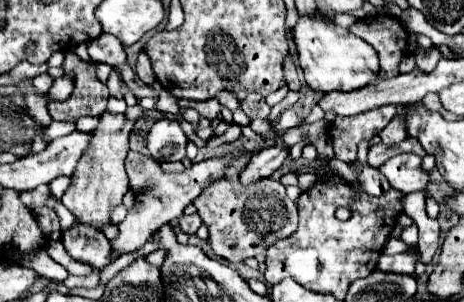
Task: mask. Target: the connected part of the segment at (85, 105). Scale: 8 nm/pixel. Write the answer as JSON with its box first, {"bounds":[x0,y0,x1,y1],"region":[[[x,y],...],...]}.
{"bounds":[48,51,108,121],"region":[[[68,51],[64,71],[74,71],[74,91],[62,103],[50,103],[48,111],[54,121],[76,121],[84,115],[100,115],[108,103],[108,87],[96,77],[96,67],[84,63],[76,53]]]}

